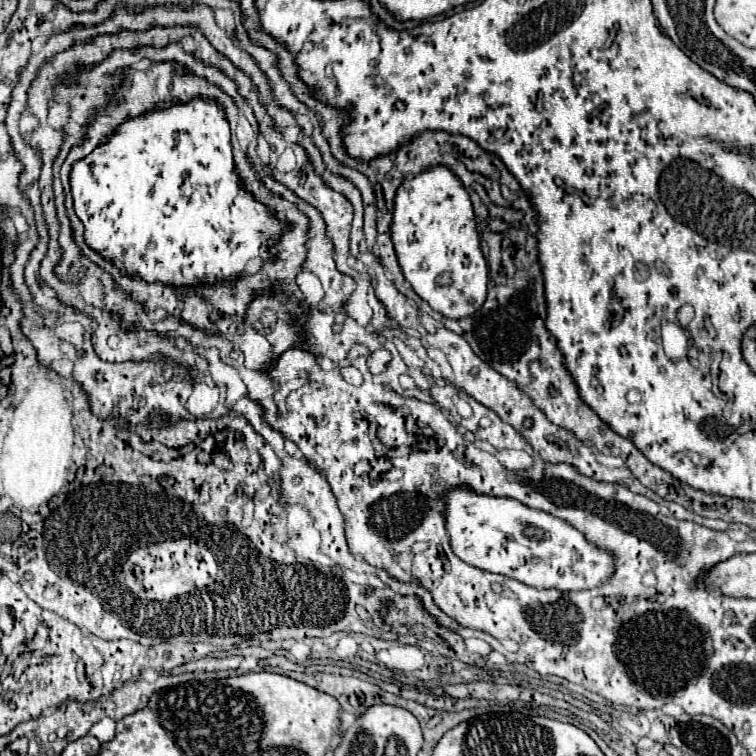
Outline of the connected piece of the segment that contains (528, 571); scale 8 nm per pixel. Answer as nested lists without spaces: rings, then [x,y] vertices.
[[[469,489],[447,493],[447,531],[451,547],[465,563],[501,573],[537,589],[583,591],[605,585],[615,573],[615,557],[583,537],[573,525],[515,499],[483,497]]]

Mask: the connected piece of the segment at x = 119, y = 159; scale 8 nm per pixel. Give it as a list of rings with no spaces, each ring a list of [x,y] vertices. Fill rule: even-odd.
[[[193,99],[189,105],[173,105],[165,111],[155,111],[139,119],[129,119],[127,123],[119,127],[119,131],[109,139],[109,143],[97,147],[89,157],[75,163],[71,185],[73,185],[73,199],[75,199],[77,215],[81,217],[87,229],[85,231],[87,245],[97,249],[103,257],[107,257],[107,249],[119,249],[119,245],[129,245],[129,251],[125,253],[125,257],[111,257],[111,259],[117,265],[121,265],[129,275],[141,275],[149,283],[161,281],[161,283],[171,283],[175,287],[187,287],[187,285],[197,285],[197,283],[211,283],[217,279],[233,279],[243,273],[245,263],[251,257],[269,257],[269,247],[277,241],[279,233],[285,229],[285,223],[281,223],[265,205],[257,203],[251,197],[251,193],[247,193],[239,185],[239,177],[233,171],[229,123],[225,121],[223,109],[217,103],[209,103],[205,99]]]

